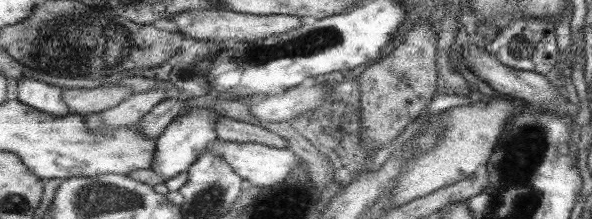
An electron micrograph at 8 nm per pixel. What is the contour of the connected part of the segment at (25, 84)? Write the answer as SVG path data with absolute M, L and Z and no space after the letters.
M22 77L17 84L18 100L37 111L55 117L69 115L69 107L62 99L64 88L48 83L46 79L36 80Z

